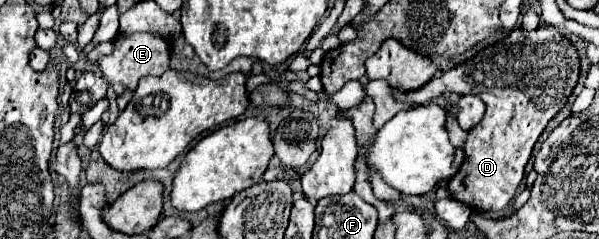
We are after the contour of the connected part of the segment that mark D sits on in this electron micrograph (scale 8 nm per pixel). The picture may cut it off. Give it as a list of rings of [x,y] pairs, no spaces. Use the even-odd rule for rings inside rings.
[[[517,25],[509,37],[501,39],[495,45],[485,47],[483,51],[479,51],[473,59],[465,61],[463,65],[457,65],[451,71],[447,71],[439,77],[433,77],[421,89],[393,91],[393,97],[397,101],[407,101],[407,103],[413,101],[413,103],[423,105],[429,99],[439,97],[445,91],[453,91],[459,95],[473,93],[485,101],[485,105],[487,105],[485,117],[475,129],[471,129],[467,133],[467,141],[463,147],[465,161],[463,161],[461,169],[457,171],[457,175],[449,181],[449,195],[455,201],[465,203],[473,211],[487,215],[487,213],[503,211],[509,205],[509,201],[513,199],[513,195],[525,175],[525,165],[531,157],[535,141],[539,139],[539,135],[543,133],[547,123],[557,115],[557,111],[567,103],[567,97],[571,95],[571,91],[577,83],[577,77],[579,77],[579,57],[567,37],[563,37],[557,29],[549,29],[549,27],[539,27],[531,33],[525,33]]]

